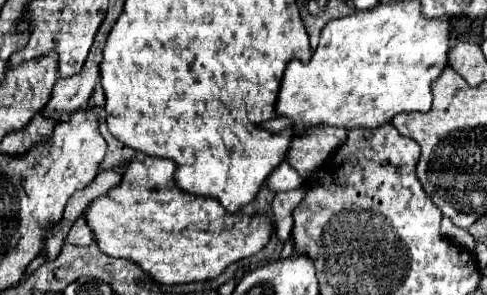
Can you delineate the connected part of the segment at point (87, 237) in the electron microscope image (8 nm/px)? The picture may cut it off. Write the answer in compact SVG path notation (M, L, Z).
M79 218L79 220L71 226L71 230L69 230L65 242L79 244L79 246L89 246L89 244L93 242L93 232L87 230L87 224L85 224L83 218Z

